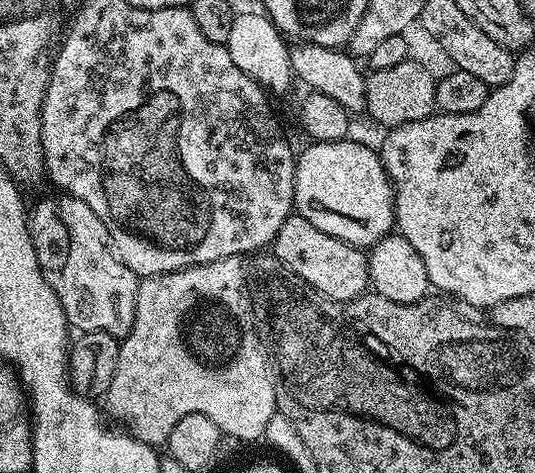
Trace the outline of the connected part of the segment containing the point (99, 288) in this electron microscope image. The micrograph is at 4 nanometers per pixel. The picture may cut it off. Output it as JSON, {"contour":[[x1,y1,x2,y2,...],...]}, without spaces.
{"contour":[[52,192,49,198,44,198,36,207,31,207,28,215,28,231,34,244,34,252,38,256,38,264,42,268,42,276,54,288,58,300,62,304,62,312,66,312,69,327,77,331,87,332,97,330,113,334,117,340,123,340,134,324,134,312,138,300,140,278,112,249,112,238,108,234,106,224,94,216,90,204,78,200,72,194]]}

